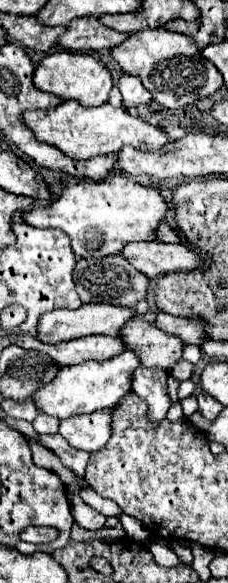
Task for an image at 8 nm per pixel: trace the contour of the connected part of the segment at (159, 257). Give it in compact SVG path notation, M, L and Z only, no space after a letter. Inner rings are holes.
M133 242L121 252L139 272L157 278L173 272L191 272L205 268L201 256L185 244L165 242Z

